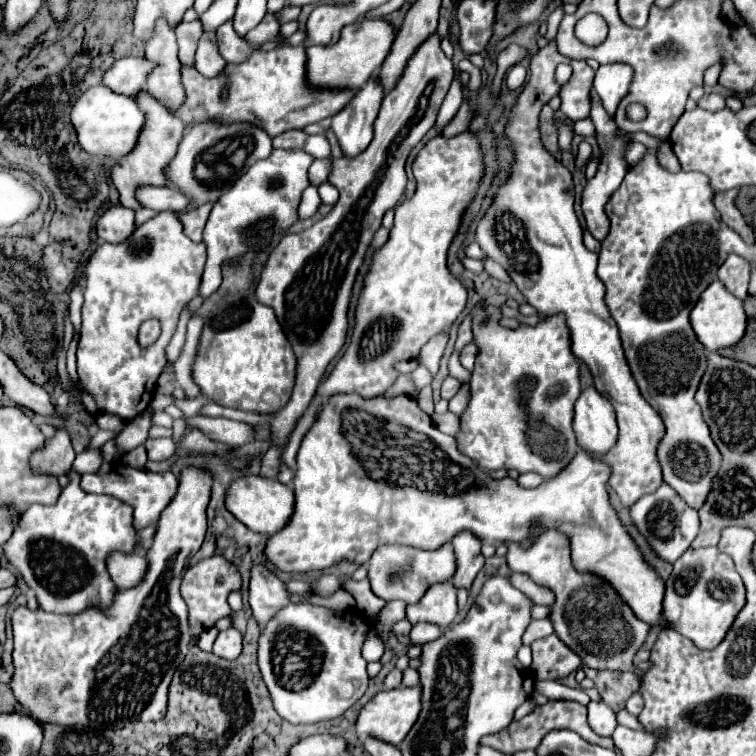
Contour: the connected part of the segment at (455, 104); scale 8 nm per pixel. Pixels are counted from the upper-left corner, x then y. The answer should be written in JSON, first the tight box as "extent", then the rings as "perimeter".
{"extent":[434,72,462,132],"perimeter":[[[455,72],[452,86],[450,86],[450,90],[448,90],[448,94],[446,94],[446,98],[444,98],[444,102],[442,102],[442,106],[440,106],[438,120],[436,120],[436,126],[434,126],[438,132],[442,132],[444,126],[456,116],[460,104],[462,104],[462,84],[460,82],[459,72]]]}

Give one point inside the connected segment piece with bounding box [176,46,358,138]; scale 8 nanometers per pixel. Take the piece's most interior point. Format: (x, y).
(271, 88)

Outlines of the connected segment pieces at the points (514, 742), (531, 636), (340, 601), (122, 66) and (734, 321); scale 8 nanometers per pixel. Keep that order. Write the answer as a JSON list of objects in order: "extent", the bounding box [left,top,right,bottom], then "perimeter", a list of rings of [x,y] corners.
[{"extent":[482,700,614,754],"perimeter":[[[548,700],[544,706],[536,706],[528,716],[524,716],[522,720],[514,720],[508,728],[496,732],[496,734],[490,734],[490,736],[484,736],[482,744],[484,746],[490,746],[494,750],[500,750],[504,754],[514,754],[514,752],[520,752],[520,750],[536,750],[540,746],[540,740],[550,732],[550,730],[556,730],[556,728],[568,728],[568,730],[574,730],[578,732],[584,740],[592,742],[592,744],[598,744],[598,746],[604,746],[604,748],[614,748],[612,746],[612,738],[602,738],[598,736],[596,732],[592,732],[592,728],[588,726],[586,722],[586,708],[578,702],[568,702],[568,700]]]},{"extent":[522,620,554,644],"perimeter":[[[532,620],[532,622],[528,624],[522,640],[524,640],[524,644],[532,644],[534,640],[546,638],[546,636],[550,636],[552,632],[554,632],[554,628],[552,628],[552,622],[550,622],[550,620]]]},{"extent":[310,590,356,610],"perimeter":[[[336,590],[332,596],[328,598],[320,598],[320,596],[312,596],[310,598],[312,604],[318,604],[318,606],[326,606],[326,608],[334,608],[334,610],[344,610],[344,608],[350,608],[356,604],[356,600],[346,592],[346,590]]]},{"extent":[102,58,156,96],"perimeter":[[[122,58],[118,60],[106,74],[102,84],[112,88],[118,94],[136,96],[138,92],[146,90],[146,80],[150,72],[156,68],[156,64],[148,58]]]},{"extent":[690,280,746,352],"perimeter":[[[714,280],[702,292],[700,300],[696,302],[696,306],[694,306],[692,314],[690,314],[690,320],[692,320],[692,328],[694,328],[696,336],[698,336],[698,340],[710,352],[738,344],[742,340],[744,332],[746,332],[746,312],[744,312],[744,306],[742,306],[742,302],[736,296],[732,296],[724,288],[724,284],[720,280]]]}]

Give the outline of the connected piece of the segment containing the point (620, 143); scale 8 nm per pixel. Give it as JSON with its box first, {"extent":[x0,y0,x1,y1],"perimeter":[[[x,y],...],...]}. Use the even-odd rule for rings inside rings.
{"extent":[582,92,630,240],"perimeter":[[[592,92],[592,114],[590,114],[592,122],[596,124],[596,138],[598,138],[598,148],[600,148],[600,164],[598,164],[598,172],[592,180],[586,182],[586,188],[584,188],[584,194],[582,194],[582,210],[584,210],[584,218],[586,218],[586,226],[588,230],[592,232],[592,236],[596,240],[604,240],[606,234],[608,234],[608,228],[610,228],[610,222],[604,214],[604,206],[608,202],[608,198],[612,196],[612,192],[620,186],[620,182],[624,180],[624,174],[628,172],[628,162],[624,160],[624,152],[630,144],[630,136],[628,134],[618,134],[618,128],[614,124],[614,118],[610,118],[606,114],[606,110],[602,108],[600,104],[600,98],[596,92]]]}

